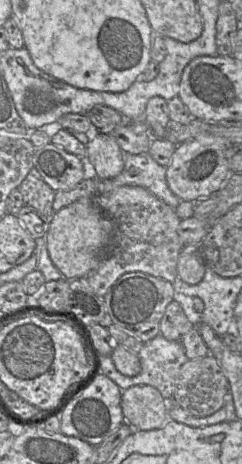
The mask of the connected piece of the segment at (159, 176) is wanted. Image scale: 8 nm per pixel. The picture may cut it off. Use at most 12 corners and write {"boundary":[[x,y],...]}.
{"boundary":[[123,151],[114,186],[141,186],[176,208],[166,167],[148,153]]}

